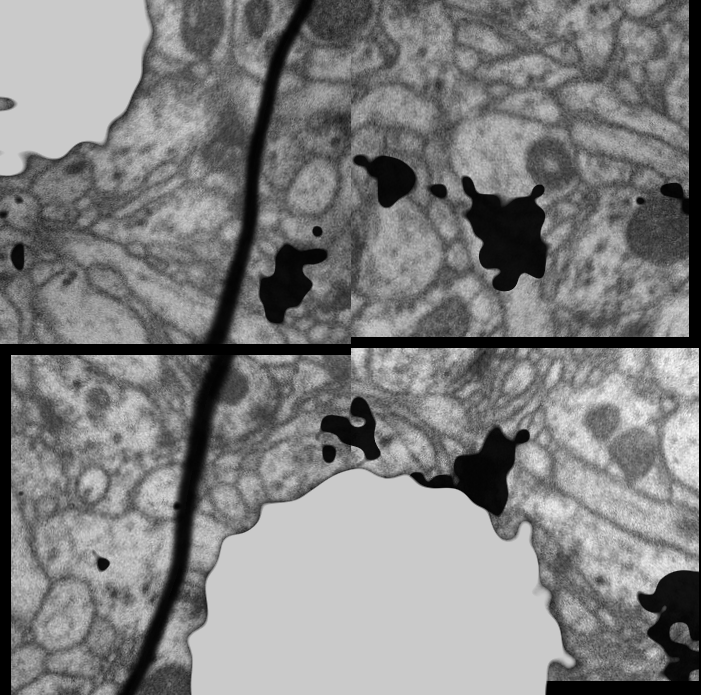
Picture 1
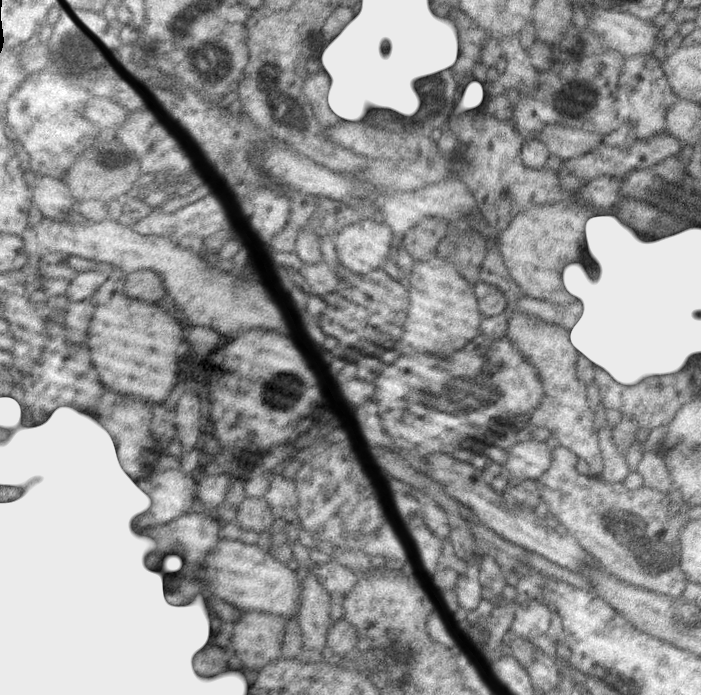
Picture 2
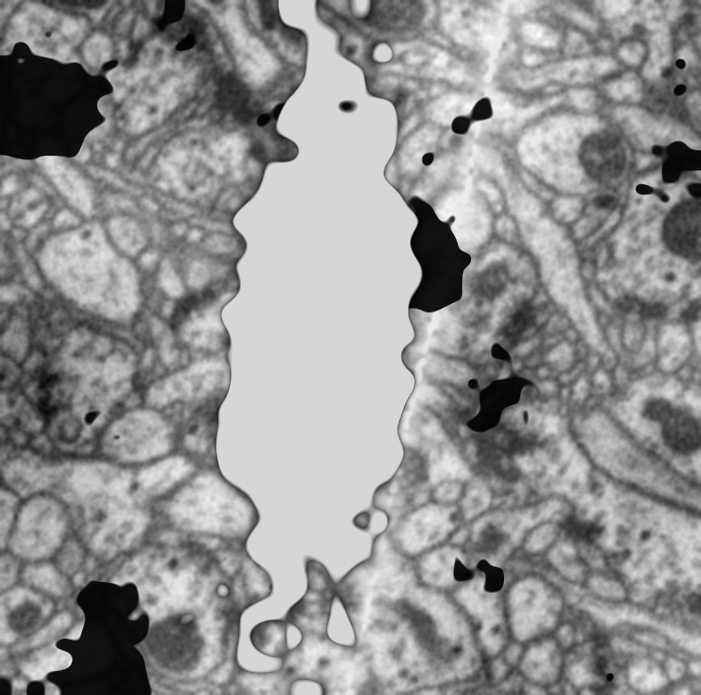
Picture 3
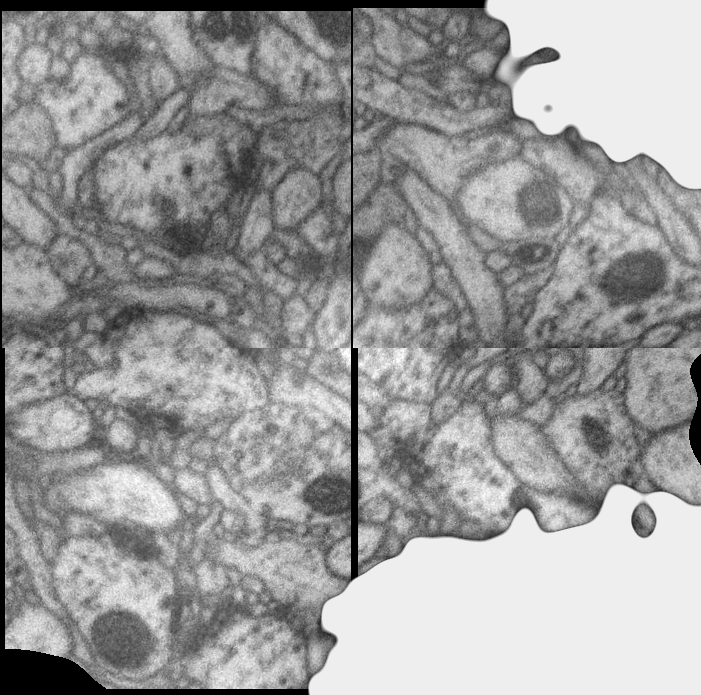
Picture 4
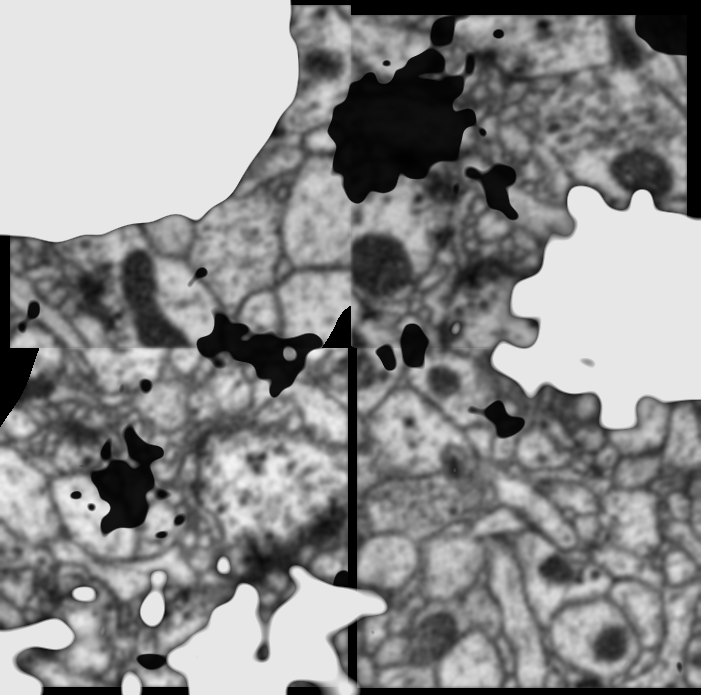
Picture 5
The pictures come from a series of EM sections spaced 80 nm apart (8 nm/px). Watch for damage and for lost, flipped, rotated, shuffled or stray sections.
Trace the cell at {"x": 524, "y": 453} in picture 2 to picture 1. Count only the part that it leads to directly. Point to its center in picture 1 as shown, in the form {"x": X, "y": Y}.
{"x": 521, "y": 376}

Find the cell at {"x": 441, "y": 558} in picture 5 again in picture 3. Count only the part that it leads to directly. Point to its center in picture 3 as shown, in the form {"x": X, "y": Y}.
{"x": 424, "y": 145}

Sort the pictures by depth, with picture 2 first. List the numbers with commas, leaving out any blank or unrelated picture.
2, 1, 3, 4, 5

